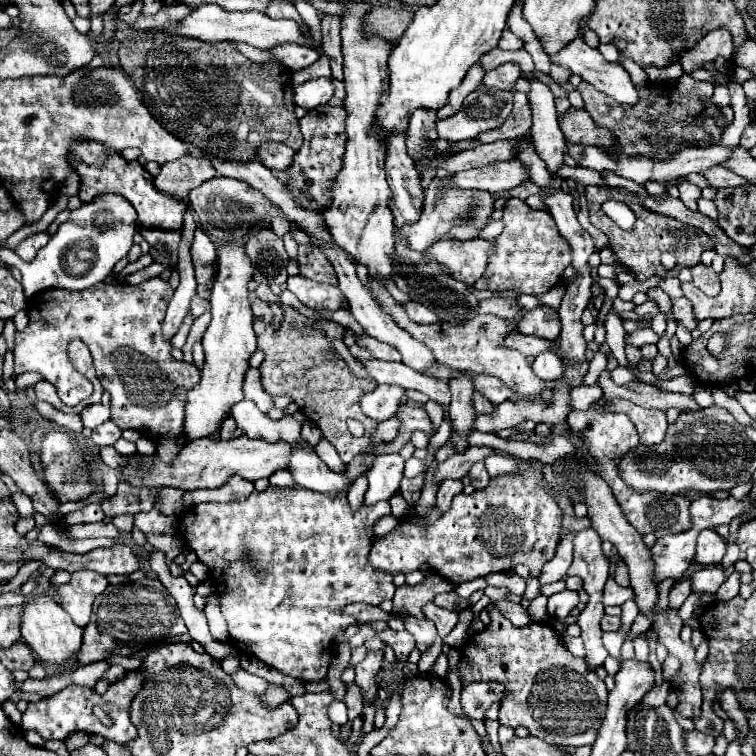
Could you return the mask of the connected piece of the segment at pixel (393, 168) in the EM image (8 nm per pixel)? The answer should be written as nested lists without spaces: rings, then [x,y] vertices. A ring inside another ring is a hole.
[[[391,132],[387,134],[387,160],[385,160],[385,166],[387,166],[387,184],[393,192],[393,198],[391,198],[391,210],[395,214],[395,224],[399,230],[399,226],[405,226],[405,224],[411,224],[411,222],[417,222],[419,216],[421,216],[421,208],[423,208],[423,190],[419,188],[419,174],[413,170],[413,160],[411,156],[407,154],[407,146],[405,146],[405,132]]]

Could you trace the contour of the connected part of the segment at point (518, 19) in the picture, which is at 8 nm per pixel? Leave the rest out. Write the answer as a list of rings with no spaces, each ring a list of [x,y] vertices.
[[[513,6],[511,8],[513,12],[511,12],[511,16],[507,18],[507,26],[513,30],[513,32],[517,32],[517,36],[521,38],[521,36],[525,36],[525,32],[531,32],[533,28],[529,26],[529,22],[523,18],[523,14],[521,14],[521,6]]]

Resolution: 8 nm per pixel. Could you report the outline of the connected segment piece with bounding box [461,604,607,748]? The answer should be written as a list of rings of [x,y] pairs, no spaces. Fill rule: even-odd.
[[[495,604],[487,606],[489,612],[489,626],[483,632],[477,632],[469,638],[463,648],[463,662],[461,662],[461,678],[463,684],[467,682],[503,682],[507,688],[507,696],[501,702],[499,710],[499,724],[511,728],[527,728],[531,736],[543,738],[545,742],[555,742],[559,746],[591,746],[597,740],[599,728],[605,720],[607,712],[607,688],[605,682],[597,678],[595,672],[589,670],[583,658],[575,658],[563,644],[561,636],[547,624],[535,626],[513,626],[511,620],[499,612]]]

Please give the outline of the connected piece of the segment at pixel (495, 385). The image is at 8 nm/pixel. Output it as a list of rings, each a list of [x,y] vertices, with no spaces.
[[[471,374],[471,378],[475,378],[475,390],[485,394],[493,404],[505,402],[505,400],[519,400],[521,396],[511,390],[509,386],[505,386],[499,378],[495,376],[485,376],[485,374]]]

